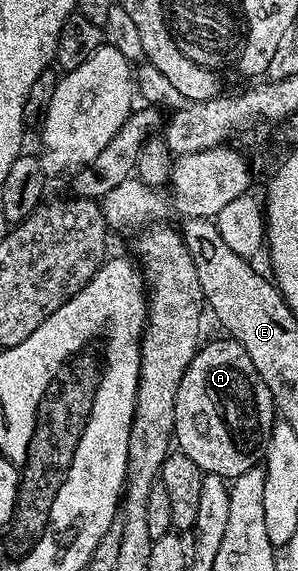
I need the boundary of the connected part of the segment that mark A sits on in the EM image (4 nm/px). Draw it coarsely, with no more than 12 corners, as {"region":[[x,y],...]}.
{"region":[[197,350],[174,443],[231,481],[261,466],[278,412],[250,353]]}

